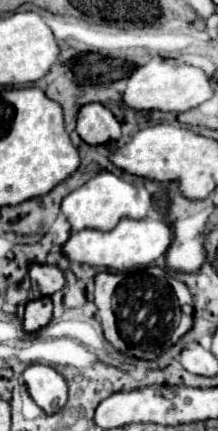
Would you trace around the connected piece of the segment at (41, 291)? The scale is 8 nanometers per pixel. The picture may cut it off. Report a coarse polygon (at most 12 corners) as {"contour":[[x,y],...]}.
{"contour":[[32,264],[30,282],[36,298],[66,286],[58,266]]}

